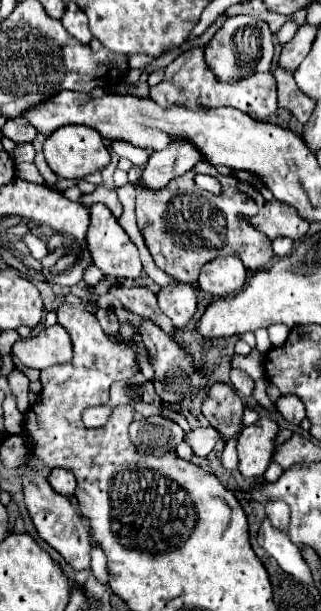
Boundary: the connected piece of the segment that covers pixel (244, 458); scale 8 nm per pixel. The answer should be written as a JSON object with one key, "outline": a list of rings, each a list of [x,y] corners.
{"outline":[[[261,417],[257,423],[245,427],[237,439],[239,471],[243,477],[261,477],[273,455],[273,437],[279,427],[275,421]]]}

